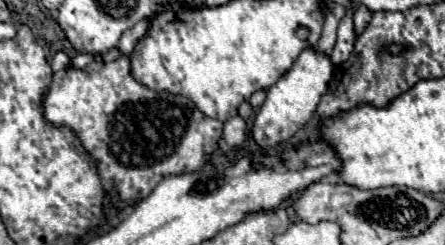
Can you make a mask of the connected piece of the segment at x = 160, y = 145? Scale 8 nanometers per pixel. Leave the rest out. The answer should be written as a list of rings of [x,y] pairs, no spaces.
[[[130,57],[90,63],[84,69],[54,73],[44,119],[54,127],[68,127],[92,155],[106,187],[106,173],[126,205],[144,199],[168,175],[196,173],[222,137],[222,123],[206,117],[190,99],[158,93],[134,81]]]

